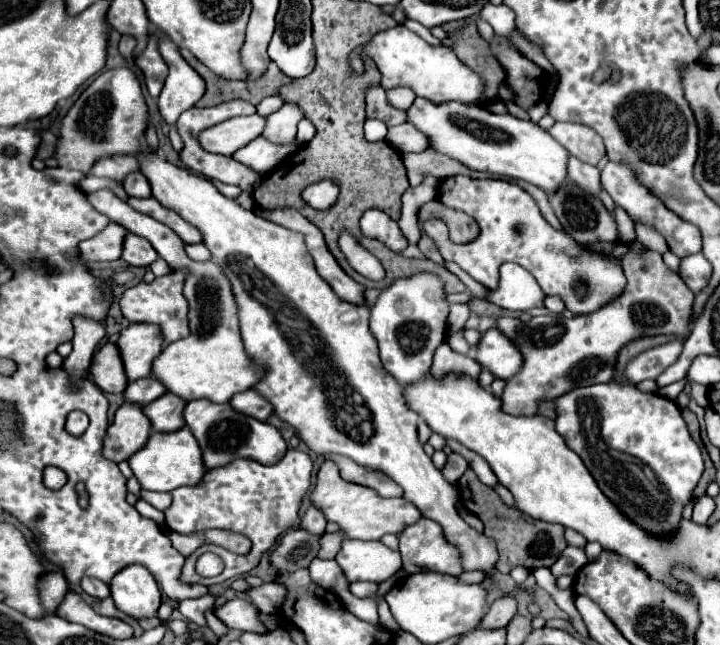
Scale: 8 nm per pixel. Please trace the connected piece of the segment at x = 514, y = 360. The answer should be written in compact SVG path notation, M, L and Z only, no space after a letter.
M495 328L481 334L479 344L475 346L475 360L487 368L495 378L511 378L523 364L519 350Z

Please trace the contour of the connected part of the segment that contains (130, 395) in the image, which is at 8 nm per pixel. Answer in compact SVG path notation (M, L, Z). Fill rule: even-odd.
M143 378L143 380L137 380L137 382L129 382L125 392L123 392L123 400L125 402L131 402L131 404L139 404L139 406L145 406L149 402L153 402L155 398L163 396L165 394L165 388L159 380L155 378Z

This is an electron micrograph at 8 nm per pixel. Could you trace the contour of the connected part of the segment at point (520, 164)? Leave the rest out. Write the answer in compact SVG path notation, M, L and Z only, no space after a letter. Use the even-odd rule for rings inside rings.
M415 98L407 110L407 122L429 136L429 148L447 154L473 170L489 170L493 174L519 178L553 194L567 182L569 152L559 146L553 136L533 124L507 114L493 114L481 106L473 108L461 102L431 104L425 98Z

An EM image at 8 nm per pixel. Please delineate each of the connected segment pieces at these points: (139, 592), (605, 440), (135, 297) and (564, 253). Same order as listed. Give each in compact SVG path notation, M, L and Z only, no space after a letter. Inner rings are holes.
M139 564L123 568L111 580L111 598L115 606L135 620L157 616L161 592L151 572Z
M595 384L575 388L555 400L557 404L557 432L567 446L577 452L597 480L601 492L611 498L617 508L651 534L669 534L681 520L683 506L691 500L691 492L703 474L703 458L699 446L687 432L681 410L669 398L639 392L631 384Z
M179 268L179 270L169 272L167 276L155 278L151 284L139 282L137 286L125 290L125 294L119 302L121 312L125 314L125 318L131 324L155 324L155 326L159 326L165 344L171 344L179 338L185 338L189 334L189 320L187 320L189 304L187 304L187 298L183 296L183 280L185 278L187 278L187 268Z
M449 176L439 182L439 202L447 208L463 210L473 216L481 228L479 236L469 244L455 244L449 240L446 224L432 218L423 224L423 230L435 242L437 250L447 262L459 264L473 280L493 290L499 282L499 266L503 262L515 262L531 272L549 296L561 296L567 310L575 314L589 314L599 310L607 300L619 296L625 288L625 276L619 266L605 260L605 256L583 250L569 234L561 234L549 226L541 216L535 200L517 184L505 180L473 180L469 176ZM583 280L589 286L585 298L577 298L573 292L573 282Z

